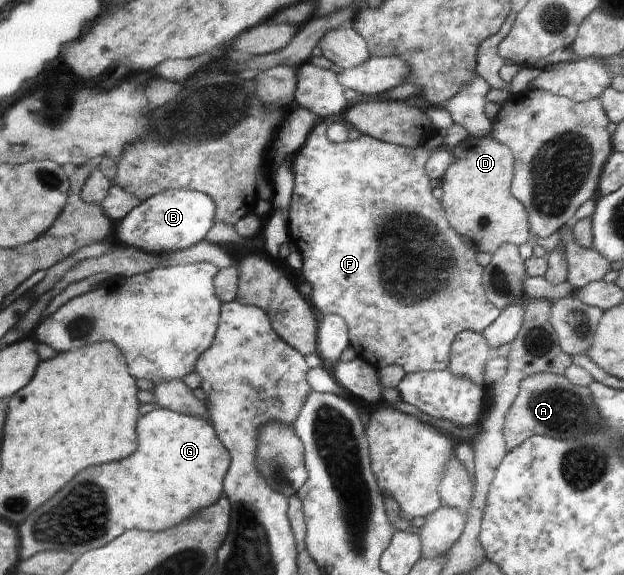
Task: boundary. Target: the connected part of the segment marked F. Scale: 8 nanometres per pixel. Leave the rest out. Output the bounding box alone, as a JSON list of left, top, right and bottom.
[288,120,502,374]

